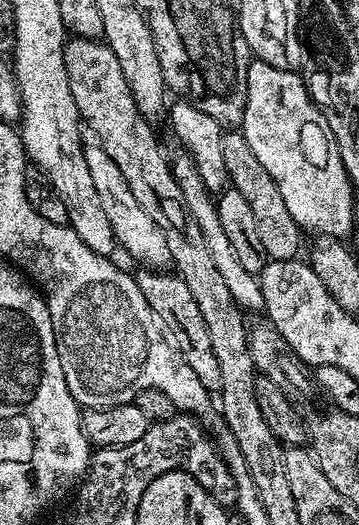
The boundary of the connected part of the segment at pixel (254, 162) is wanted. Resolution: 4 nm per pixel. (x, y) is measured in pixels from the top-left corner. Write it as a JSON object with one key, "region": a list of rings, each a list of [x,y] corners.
{"region":[[[224,132],[221,148],[225,159],[227,180],[234,189],[241,191],[241,195],[249,202],[268,258],[272,261],[296,260],[300,256],[299,244],[305,240],[305,237],[299,228],[297,219],[289,215],[289,207],[285,207],[285,198],[281,196],[277,183],[273,183],[273,175],[269,175],[269,171],[265,171],[265,166],[258,161],[257,155],[253,155],[253,147],[249,147],[242,132]]]}

